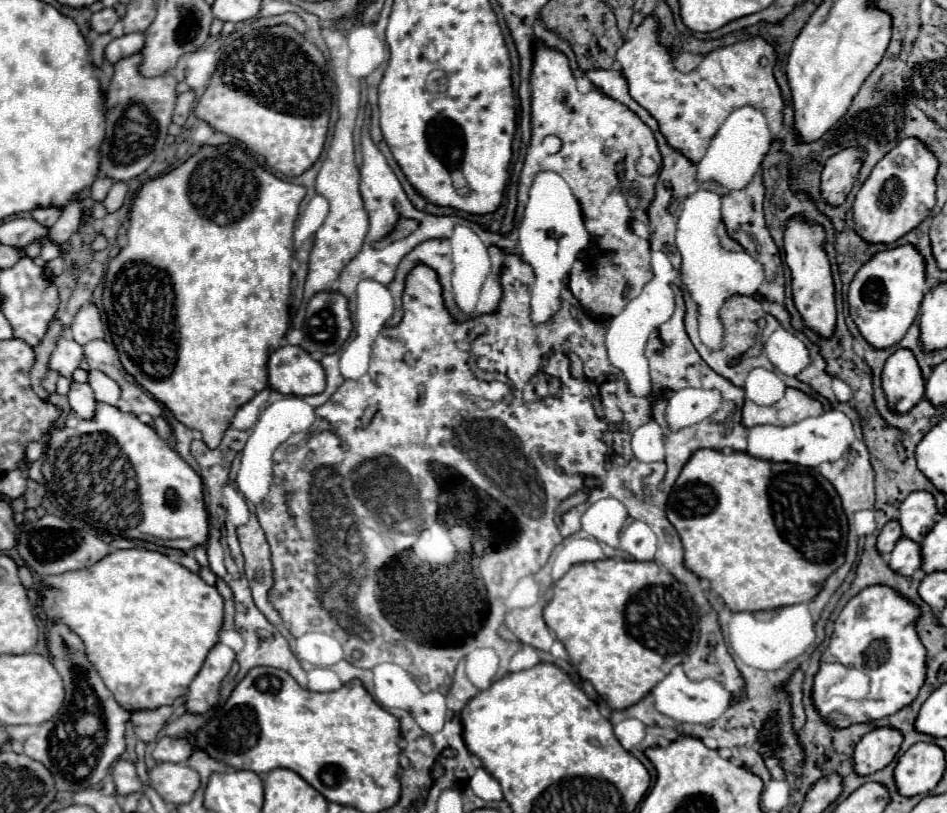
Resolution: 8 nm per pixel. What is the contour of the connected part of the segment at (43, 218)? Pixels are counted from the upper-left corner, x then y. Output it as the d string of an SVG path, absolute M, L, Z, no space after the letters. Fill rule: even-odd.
M39 207L39 209L31 211L31 217L45 227L51 227L59 219L59 215L61 215L61 209L57 209L57 207L47 207L47 209Z

